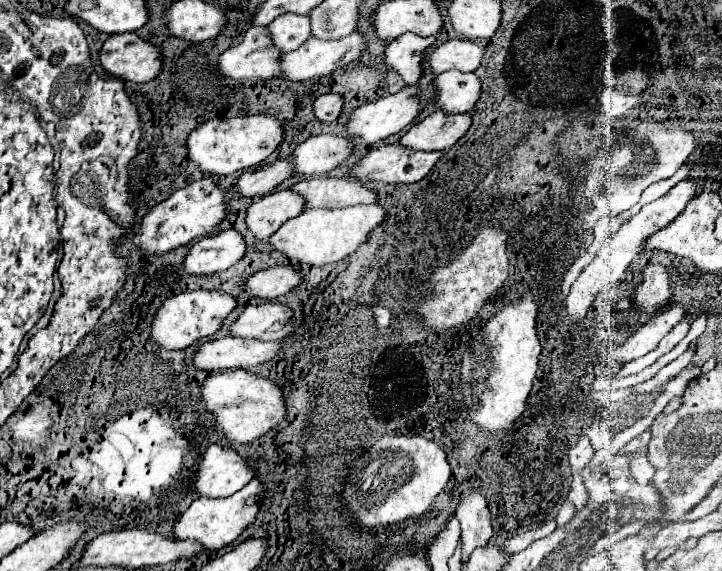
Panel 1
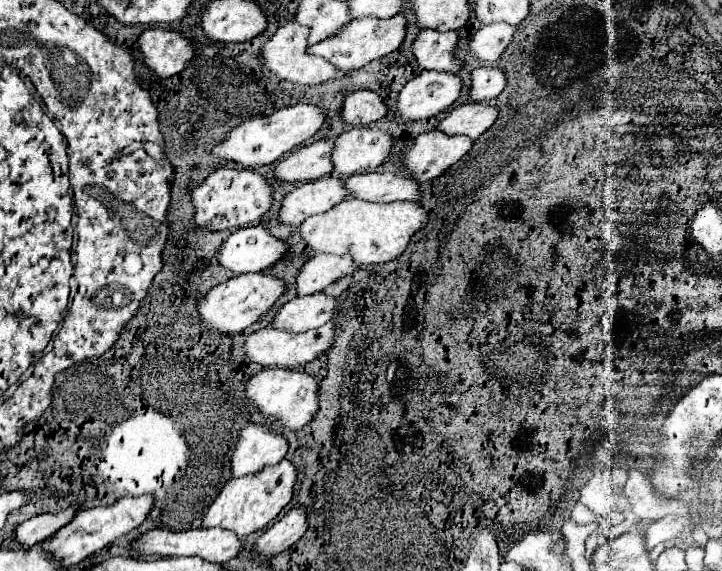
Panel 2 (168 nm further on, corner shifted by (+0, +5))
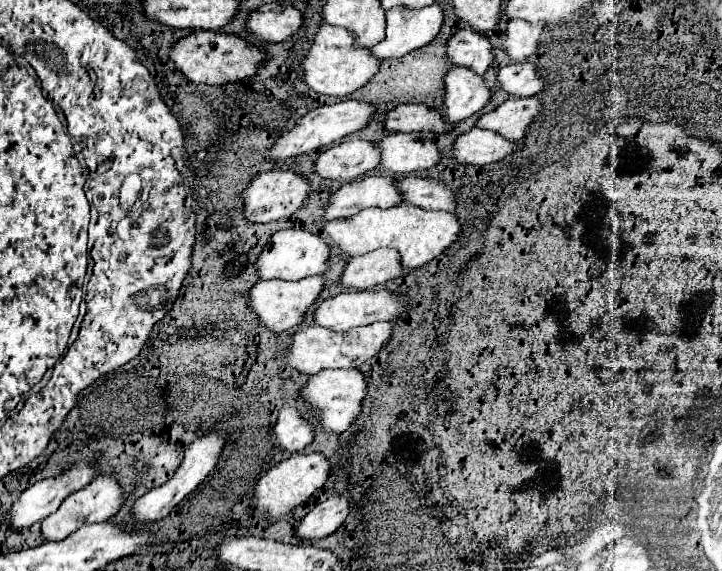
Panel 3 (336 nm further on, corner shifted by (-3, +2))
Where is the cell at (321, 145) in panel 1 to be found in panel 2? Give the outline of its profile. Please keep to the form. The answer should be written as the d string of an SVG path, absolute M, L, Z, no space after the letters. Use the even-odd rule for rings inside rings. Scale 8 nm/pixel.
M354 127L336 139L332 151L334 175L350 177L354 173L374 171L392 155L394 137L388 131L372 127Z

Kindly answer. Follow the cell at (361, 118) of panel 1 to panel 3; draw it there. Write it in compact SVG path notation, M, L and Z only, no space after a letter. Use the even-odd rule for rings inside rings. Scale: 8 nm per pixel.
M451 68L445 74L445 118L449 122L459 122L475 112L479 112L491 98L489 88L483 78L465 68Z

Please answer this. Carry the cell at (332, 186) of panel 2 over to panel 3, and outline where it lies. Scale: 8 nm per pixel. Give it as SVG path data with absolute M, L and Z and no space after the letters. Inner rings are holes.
M367 176L355 182L345 182L339 190L335 190L323 206L323 220L349 218L369 206L389 208L399 202L401 196L395 190L393 176Z

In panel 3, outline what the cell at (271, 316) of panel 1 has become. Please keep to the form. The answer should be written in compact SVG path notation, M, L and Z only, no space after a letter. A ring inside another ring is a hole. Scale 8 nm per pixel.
M351 290L351 292L341 292L333 298L323 300L317 310L313 312L313 324L331 328L331 330L349 330L355 326L365 326L373 324L377 320L397 320L401 314L407 312L407 298L405 296L395 296L387 290Z

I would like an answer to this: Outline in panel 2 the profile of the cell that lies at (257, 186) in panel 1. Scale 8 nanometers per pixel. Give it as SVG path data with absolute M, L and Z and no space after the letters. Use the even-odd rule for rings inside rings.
M332 139L314 141L306 147L300 147L274 167L274 175L280 181L290 181L290 183L296 183L296 181L306 183L306 181L314 181L324 175L330 175L334 169L332 147L334 147Z

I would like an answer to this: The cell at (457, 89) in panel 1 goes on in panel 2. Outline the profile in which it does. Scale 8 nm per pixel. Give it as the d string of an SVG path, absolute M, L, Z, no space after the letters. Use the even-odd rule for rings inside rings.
M480 67L472 71L472 101L488 101L498 97L506 87L506 73L500 67Z

